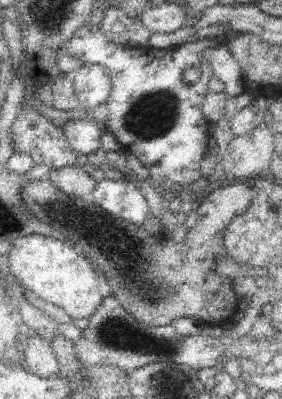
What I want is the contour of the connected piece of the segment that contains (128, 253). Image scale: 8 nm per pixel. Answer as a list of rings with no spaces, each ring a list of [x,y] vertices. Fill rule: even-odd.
[[[49,178],[27,181],[22,186],[22,191],[19,191],[19,196],[25,208],[39,220],[52,225],[57,235],[75,235],[75,244],[79,244],[77,249],[82,253],[87,252],[85,256],[99,272],[105,291],[115,295],[117,301],[121,303],[121,307],[125,308],[125,311],[129,311],[129,314],[135,316],[139,321],[158,327],[170,325],[171,321],[176,318],[193,318],[202,325],[227,325],[227,322],[234,317],[237,304],[241,301],[234,289],[235,281],[233,278],[219,278],[217,273],[221,262],[223,264],[232,262],[224,247],[224,232],[231,220],[245,212],[250,205],[252,199],[250,182],[216,185],[209,190],[196,210],[196,223],[193,228],[188,230],[188,234],[181,242],[157,238],[155,234],[159,232],[159,236],[161,236],[161,229],[127,224],[125,220],[113,216],[101,206],[93,206],[89,198],[69,196],[57,189]]]

